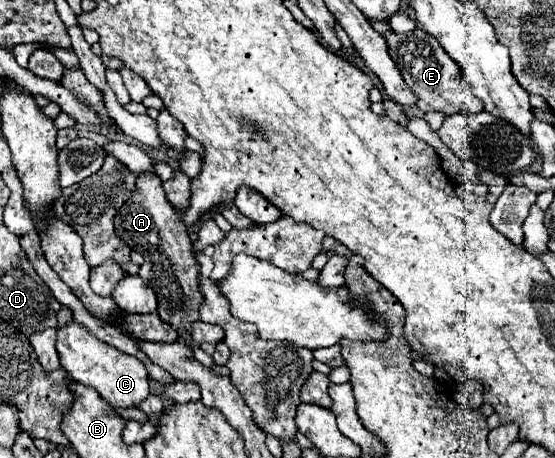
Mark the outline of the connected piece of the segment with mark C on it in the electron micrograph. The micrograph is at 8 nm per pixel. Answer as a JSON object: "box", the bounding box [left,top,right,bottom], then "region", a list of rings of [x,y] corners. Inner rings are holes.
{"box":[55,321,149,411],"region":[[[69,321],[67,325],[57,329],[55,347],[61,367],[67,369],[67,373],[81,385],[93,387],[111,405],[113,411],[117,411],[119,407],[133,407],[149,395],[149,373],[143,361],[139,361],[137,357],[129,357],[113,345],[99,341],[77,321]]]}

